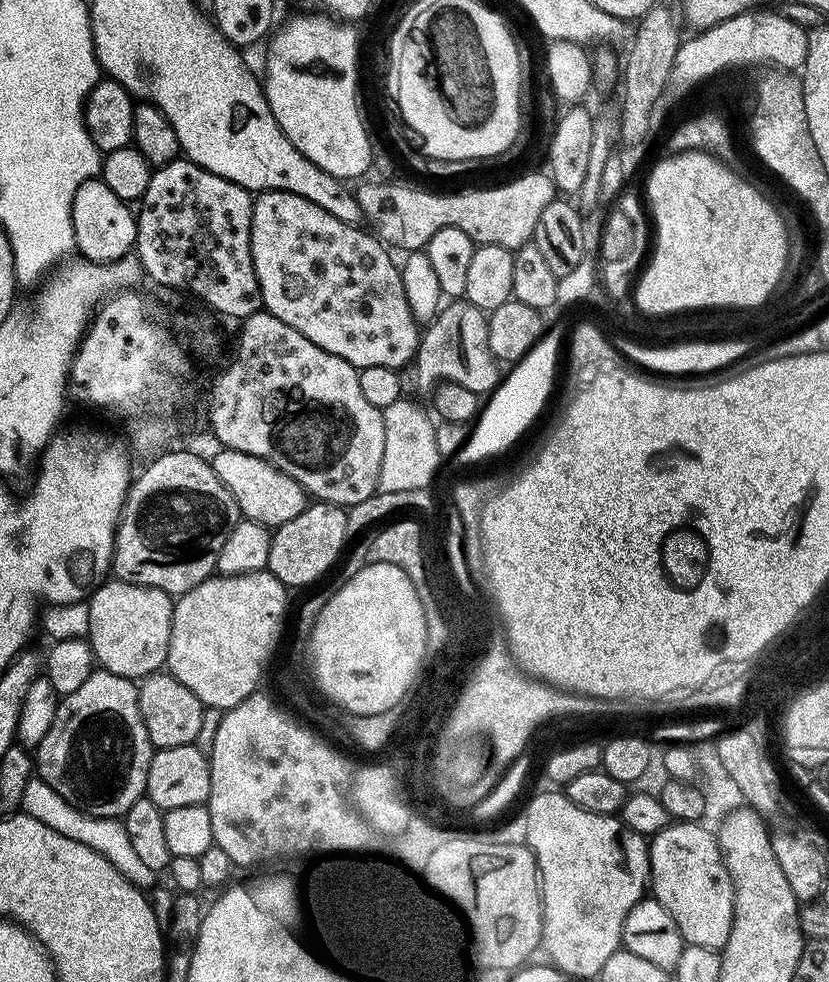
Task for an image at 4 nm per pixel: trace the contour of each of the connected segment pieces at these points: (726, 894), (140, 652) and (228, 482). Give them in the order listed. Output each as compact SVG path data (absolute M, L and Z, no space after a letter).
M669 822L648 846L650 892L674 918L685 945L723 949L734 918L734 886L720 853L720 841L703 823Z
M115 578L105 580L87 601L90 630L86 639L92 645L97 665L133 682L161 671L168 659L173 603L173 597L157 588Z
M220 448L216 457L211 457L210 463L214 474L234 494L234 502L238 502L243 519L253 520L259 524L268 525L275 530L281 524L290 522L309 503L310 497L304 488L294 478L282 474L278 469L262 458L254 458L254 454L242 454L242 450Z

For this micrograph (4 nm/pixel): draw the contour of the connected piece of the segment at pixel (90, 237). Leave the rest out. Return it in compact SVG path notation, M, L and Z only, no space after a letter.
M101 178L82 182L72 207L75 251L95 264L109 264L129 255L136 246L136 212L128 208L129 201L118 198Z

